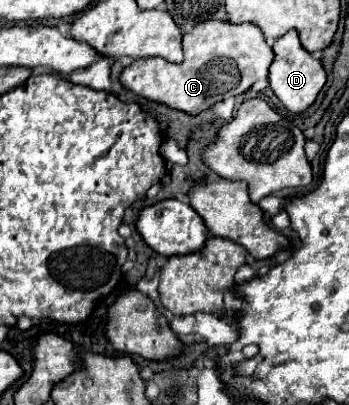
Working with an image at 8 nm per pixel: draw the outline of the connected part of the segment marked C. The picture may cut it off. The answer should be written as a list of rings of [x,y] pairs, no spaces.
[[[204,21],[196,25],[192,33],[184,35],[182,47],[184,61],[180,65],[162,57],[136,59],[122,71],[122,85],[140,97],[166,103],[168,107],[190,115],[198,115],[218,101],[244,93],[248,87],[252,87],[252,83],[268,79],[270,65],[274,61],[272,47],[266,43],[256,23],[234,25],[230,21]]]

